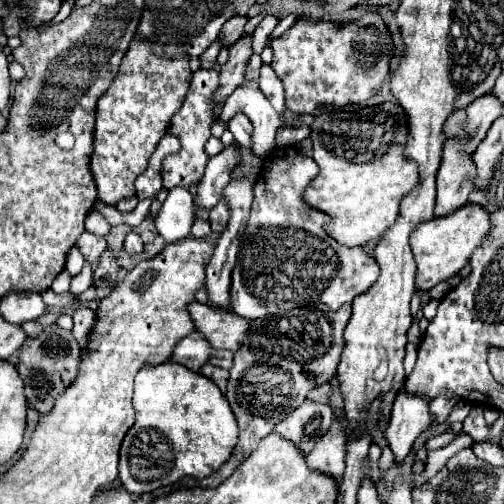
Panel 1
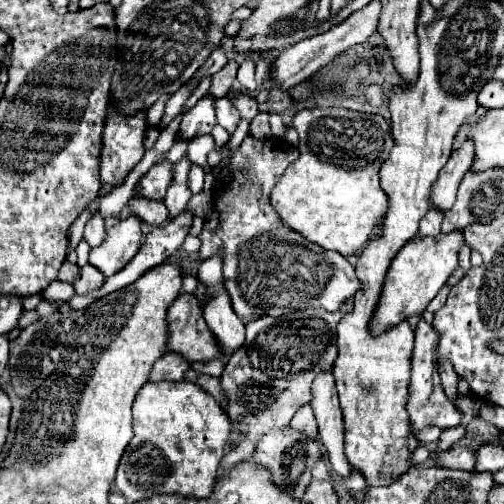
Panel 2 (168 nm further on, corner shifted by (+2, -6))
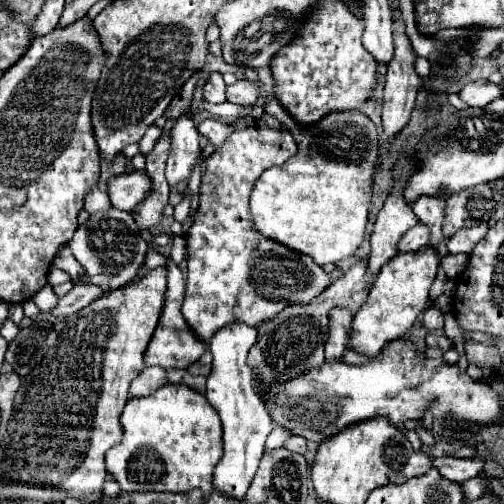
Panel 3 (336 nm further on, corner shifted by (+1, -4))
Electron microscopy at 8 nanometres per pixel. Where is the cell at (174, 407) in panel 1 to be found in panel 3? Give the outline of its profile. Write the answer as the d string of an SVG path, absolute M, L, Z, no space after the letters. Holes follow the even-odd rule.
M166 384L162 388L158 388L154 394L150 396L144 396L144 398L136 398L136 400L130 400L122 412L122 418L120 418L120 424L122 424L122 442L114 448L110 448L106 452L106 470L114 476L114 480L120 484L122 490L126 492L148 492L148 490L154 490L154 492L190 492L194 488L198 488L202 492L202 498L206 500L210 494L212 494L212 472L214 472L214 466L218 464L218 460L222 458L222 422L220 422L220 416L218 412L210 406L210 402L194 392L192 388L188 386L182 386L182 384Z

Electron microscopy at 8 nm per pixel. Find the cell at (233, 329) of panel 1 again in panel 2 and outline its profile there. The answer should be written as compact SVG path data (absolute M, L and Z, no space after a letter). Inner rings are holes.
M181 294L169 306L169 340L167 348L171 352L181 354L189 362L197 360L213 360L223 358L221 346L217 346L217 338L207 328L201 316L201 304L191 294Z

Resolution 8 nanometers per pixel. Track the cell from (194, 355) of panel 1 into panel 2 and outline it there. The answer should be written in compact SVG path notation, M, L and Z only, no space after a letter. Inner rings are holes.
M163 354L153 370L151 370L151 376L149 380L151 382L161 382L161 380L173 380L173 382L179 382L185 378L185 372L189 370L189 362L181 362L181 358L177 358L177 354Z

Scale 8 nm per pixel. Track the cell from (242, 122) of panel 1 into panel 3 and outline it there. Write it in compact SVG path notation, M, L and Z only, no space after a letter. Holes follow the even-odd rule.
M210 72L210 76L204 82L204 100L210 102L210 104L226 102L224 88L226 88L226 84L222 80L222 74L220 72Z

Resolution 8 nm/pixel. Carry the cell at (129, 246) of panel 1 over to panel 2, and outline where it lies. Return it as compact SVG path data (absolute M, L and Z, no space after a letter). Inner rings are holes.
M129 216L107 228L103 244L89 252L89 264L99 268L105 276L113 276L127 266L143 243L141 224L141 218Z

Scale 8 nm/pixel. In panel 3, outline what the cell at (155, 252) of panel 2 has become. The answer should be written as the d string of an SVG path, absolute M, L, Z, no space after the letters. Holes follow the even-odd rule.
M74 284L74 288L58 300L58 304L50 310L52 316L70 316L92 304L96 298L100 298L104 292L98 286L90 284Z

